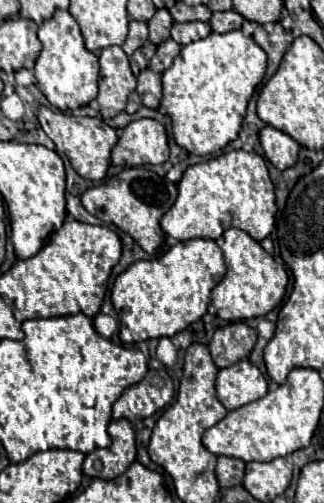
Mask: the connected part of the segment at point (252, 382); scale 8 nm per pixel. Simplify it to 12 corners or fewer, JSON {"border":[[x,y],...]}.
{"border":[[247,358],[217,374],[227,410],[267,394],[267,380]]}

